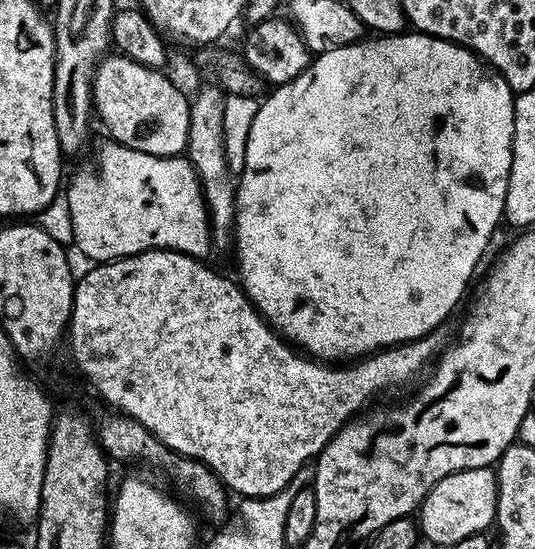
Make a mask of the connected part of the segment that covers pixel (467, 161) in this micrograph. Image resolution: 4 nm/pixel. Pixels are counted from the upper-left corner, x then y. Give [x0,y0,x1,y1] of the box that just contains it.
[234,31,516,363]

